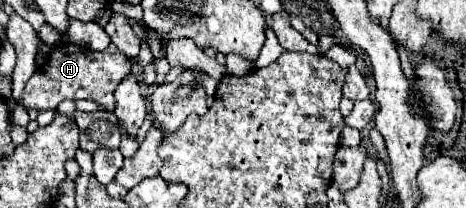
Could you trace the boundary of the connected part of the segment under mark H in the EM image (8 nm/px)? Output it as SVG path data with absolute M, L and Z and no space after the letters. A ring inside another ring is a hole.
M62 42L52 48L50 58L46 64L38 68L38 72L32 74L32 78L26 82L24 94L16 104L22 104L26 108L36 108L40 110L50 110L50 106L60 104L62 100L94 100L96 104L106 111L113 112L116 101L114 90L122 82L124 76L132 72L132 60L126 58L114 44L110 44L104 52L94 52L84 46L76 46L72 42Z

